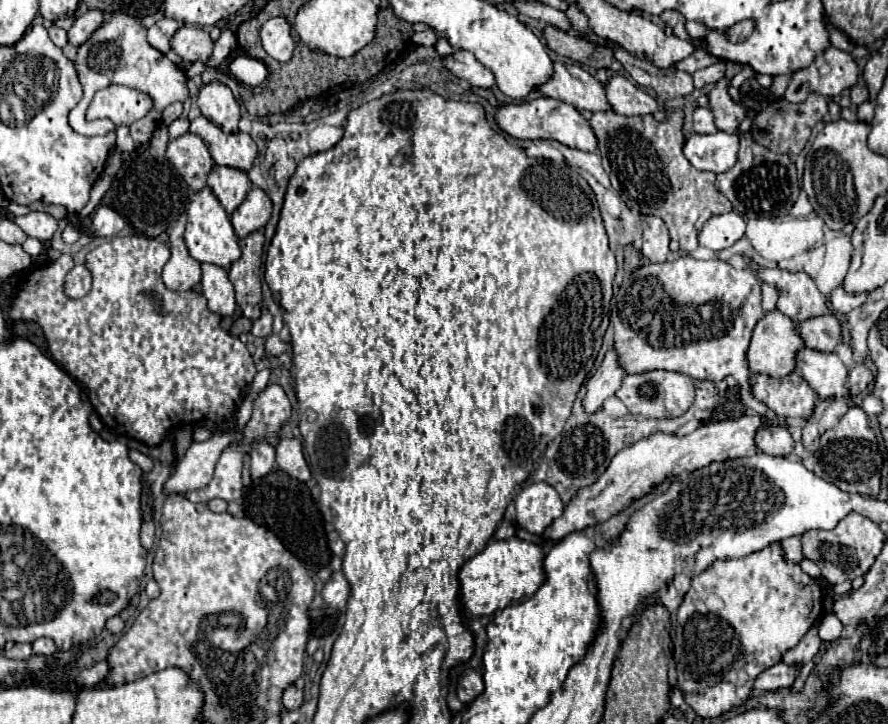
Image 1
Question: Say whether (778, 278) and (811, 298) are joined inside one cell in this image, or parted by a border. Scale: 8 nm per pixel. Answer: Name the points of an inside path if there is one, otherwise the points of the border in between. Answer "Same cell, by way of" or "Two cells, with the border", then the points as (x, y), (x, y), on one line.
Same cell, by way of (796, 287)

